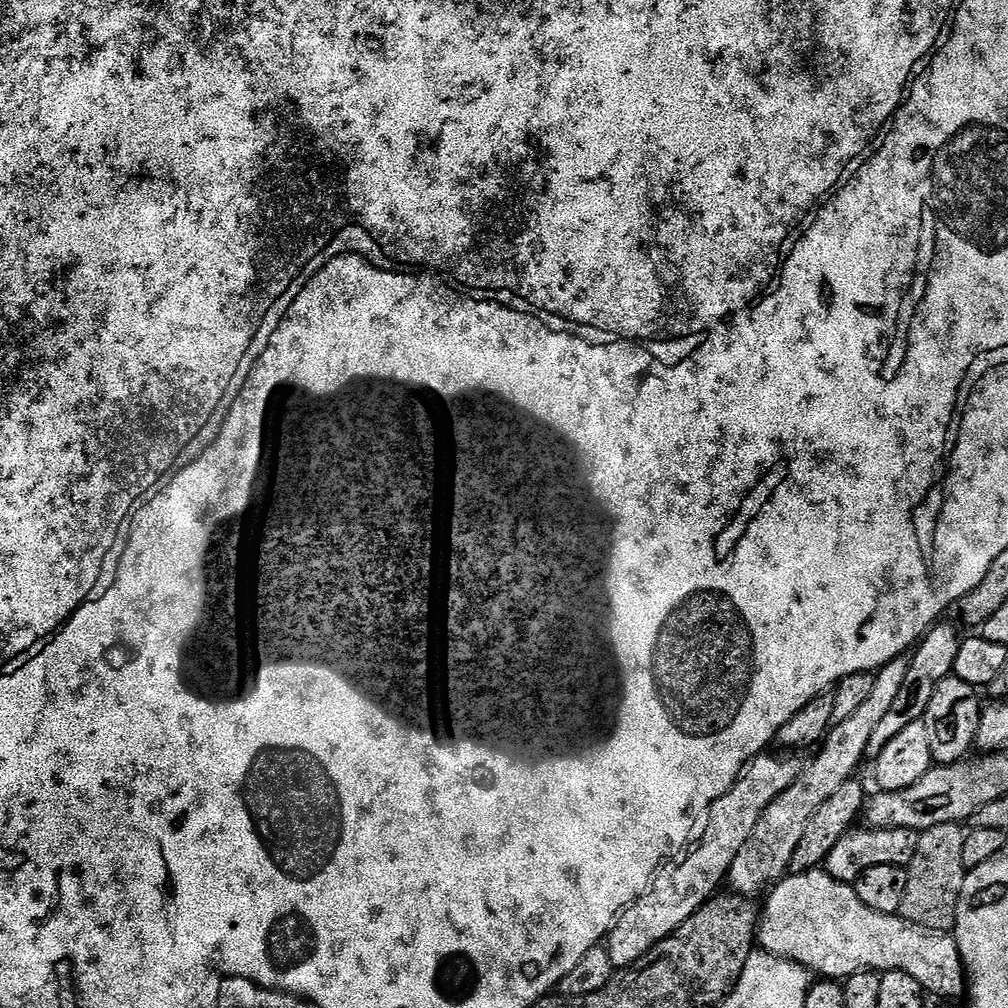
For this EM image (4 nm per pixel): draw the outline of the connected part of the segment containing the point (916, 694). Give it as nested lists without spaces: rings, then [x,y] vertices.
[[[944,623],[933,624],[915,645],[910,656],[906,682],[902,682],[902,690],[898,690],[898,698],[894,698],[894,706],[890,706],[886,718],[882,718],[882,722],[878,722],[878,730],[874,730],[874,734],[870,738],[870,749],[883,748],[886,741],[894,738],[894,734],[900,733],[905,726],[910,726],[910,722],[924,719],[926,710],[930,706],[930,698],[934,698],[934,690],[940,685],[940,681],[953,675],[952,667],[954,658],[958,658],[962,633],[954,625]]]

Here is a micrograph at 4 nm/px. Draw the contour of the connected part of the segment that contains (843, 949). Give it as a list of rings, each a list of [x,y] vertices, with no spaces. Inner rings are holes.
[[[826,870],[789,874],[767,893],[768,901],[762,904],[758,944],[763,951],[781,960],[793,960],[820,978],[847,978],[855,972],[869,970],[905,972],[910,978],[918,978],[925,993],[936,996],[960,996],[966,992],[964,959],[956,945],[955,935],[935,932],[917,924],[911,924],[903,916],[882,914],[870,910],[862,898],[858,898],[855,887],[834,879]]]

